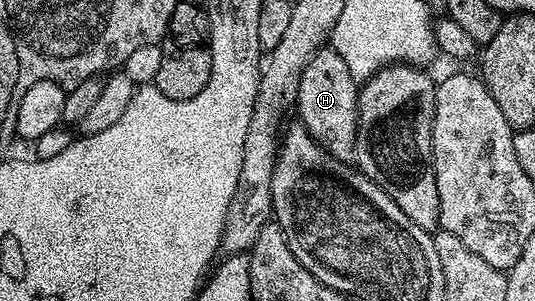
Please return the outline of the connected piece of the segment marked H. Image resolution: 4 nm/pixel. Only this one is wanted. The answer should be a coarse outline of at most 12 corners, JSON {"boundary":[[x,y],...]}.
{"boundary":[[332,47],[303,67],[300,124],[335,159],[357,151],[359,82]]}

